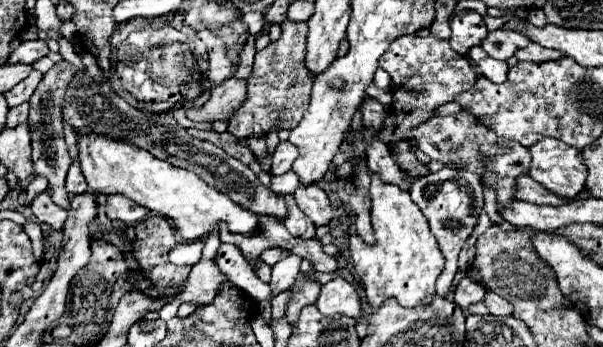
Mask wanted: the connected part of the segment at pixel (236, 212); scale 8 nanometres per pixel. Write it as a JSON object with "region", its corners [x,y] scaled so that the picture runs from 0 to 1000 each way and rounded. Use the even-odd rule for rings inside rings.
{"region":[[[158,375],[128,380],[128,461],[148,530],[144,553],[204,559],[237,599],[257,605],[260,617],[290,634],[290,657],[303,692],[340,686],[347,663],[363,657],[367,634],[376,640],[383,669],[420,674],[426,663],[426,622],[420,611],[400,599],[357,542],[347,542],[323,496],[274,473],[250,438],[214,415],[211,403],[191,403],[174,386],[161,386]]]}

